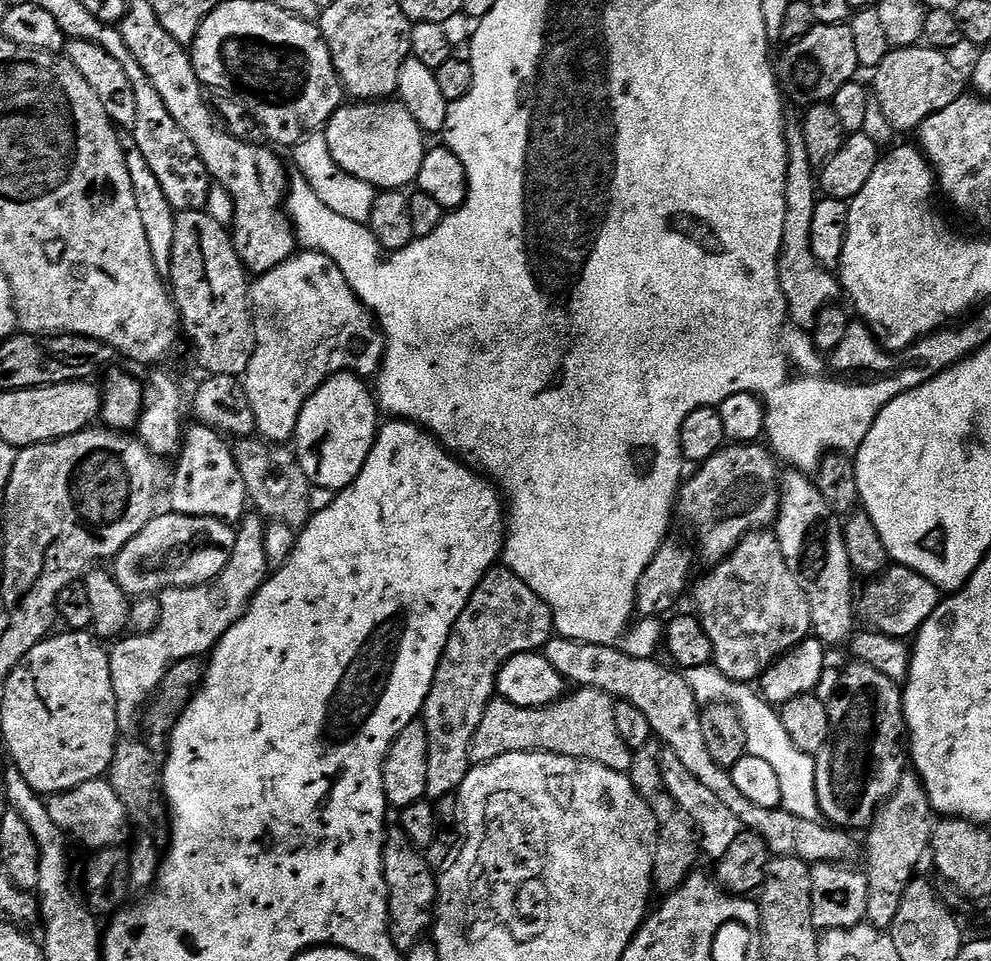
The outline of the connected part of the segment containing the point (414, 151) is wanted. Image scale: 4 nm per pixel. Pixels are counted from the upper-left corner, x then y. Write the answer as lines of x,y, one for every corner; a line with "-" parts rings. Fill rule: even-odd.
352,102
341,106
328,120
326,135
330,154
341,170
361,179
362,182
372,184
376,190
407,189
407,184
415,185
418,170
422,170
426,134
418,126
418,122
414,122
410,110
406,110
406,106
399,102

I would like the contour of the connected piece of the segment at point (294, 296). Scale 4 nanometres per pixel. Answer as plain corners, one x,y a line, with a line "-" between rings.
300,250
282,266
261,272
250,284
250,312
254,317
254,347
246,373
250,410
254,410
256,432
265,441
287,445
295,437
302,406
326,382
329,376
350,372
361,378
372,378
384,363
386,337
378,327
372,311
354,294
346,274
335,262
315,250

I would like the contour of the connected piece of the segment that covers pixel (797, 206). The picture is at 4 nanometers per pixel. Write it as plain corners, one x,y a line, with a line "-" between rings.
789,123
786,128
788,138
788,213
786,230
782,230
782,250
778,262
778,278
782,282
782,294
786,294
788,319
798,328
811,330
818,322
818,314
841,299
842,289
837,273
824,268
810,246
810,222
814,222
814,206
818,199
818,176
806,154
806,138
799,123

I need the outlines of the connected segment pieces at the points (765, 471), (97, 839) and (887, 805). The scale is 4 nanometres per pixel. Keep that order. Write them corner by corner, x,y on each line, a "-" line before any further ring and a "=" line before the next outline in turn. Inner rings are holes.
729,443
693,472
696,473
693,476
691,473
683,481
678,497
678,516
696,531
694,544
698,549
699,559
701,556
704,560
712,560
711,562
724,560
736,549
738,542
742,542
742,538
746,538
752,532
771,529
775,525
776,516
780,513
782,464
763,443
=
107,779
91,780
82,786
74,786
70,792
57,792
49,795
46,800
50,810
50,818
54,818
54,826
58,826
65,837
85,844
91,850
110,848
119,845
120,835
130,821
126,806
115,793
=
905,774
894,794
881,806
876,819
870,825
868,836
868,897
866,898
866,920
875,928
891,929
894,918
898,918
898,906
909,884
917,875
920,859
927,857
932,842
934,813
919,775

